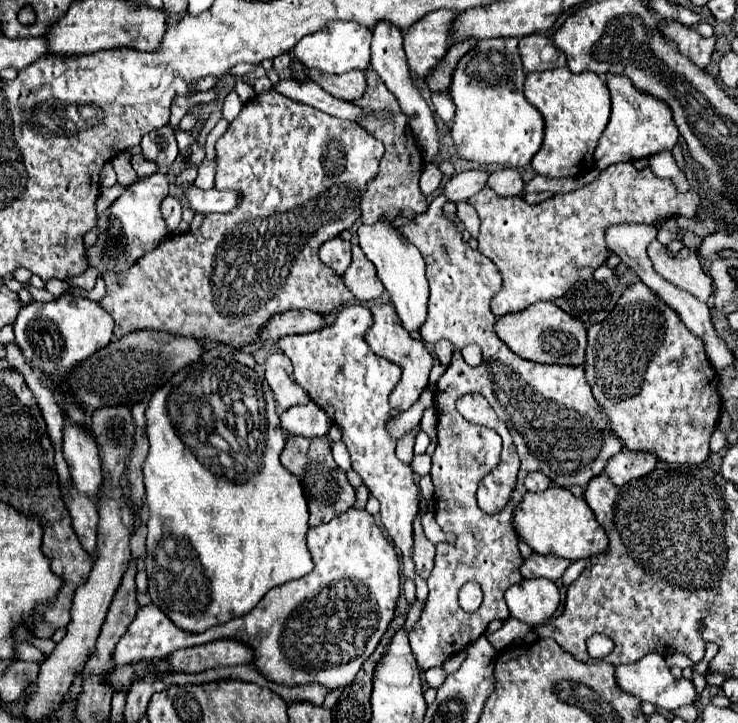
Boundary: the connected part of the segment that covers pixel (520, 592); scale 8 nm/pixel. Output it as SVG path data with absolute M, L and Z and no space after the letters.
M524 579L522 583L506 589L506 603L512 617L534 627L548 621L556 613L560 593L548 579Z

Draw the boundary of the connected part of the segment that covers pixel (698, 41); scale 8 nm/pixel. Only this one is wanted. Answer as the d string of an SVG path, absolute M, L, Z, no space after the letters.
M660 21L660 31L678 45L680 53L684 57L688 57L694 65L698 67L706 67L710 63L710 57L714 53L714 43L716 37L704 39L698 31L694 31L692 27L686 27L678 21Z

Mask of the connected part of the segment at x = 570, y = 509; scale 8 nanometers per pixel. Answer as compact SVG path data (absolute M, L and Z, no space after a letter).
M550 485L542 493L526 493L514 509L512 521L518 539L528 543L538 555L558 555L562 559L578 561L602 553L608 543L606 533L588 503L558 485Z

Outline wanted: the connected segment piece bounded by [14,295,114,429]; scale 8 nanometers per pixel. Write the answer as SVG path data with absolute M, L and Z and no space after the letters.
M62 295L52 303L34 301L22 307L14 323L14 343L20 347L26 361L30 361L34 369L52 381L56 403L60 405L62 413L78 427L90 429L90 411L86 411L88 407L80 403L72 391L68 391L66 379L74 373L80 361L88 359L112 341L112 327L114 321L110 315L106 315L106 311L102 311L102 307L98 307L98 303L90 299L74 299L70 295Z

